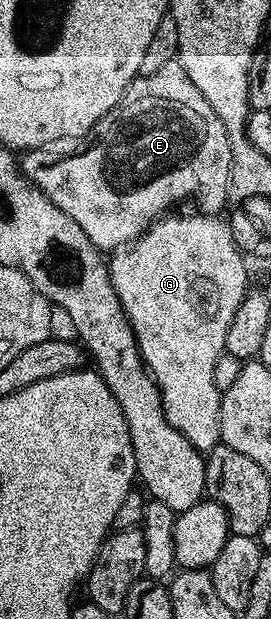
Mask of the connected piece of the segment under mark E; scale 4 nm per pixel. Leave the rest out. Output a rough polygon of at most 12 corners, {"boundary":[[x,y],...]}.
{"boundary":[[178,59],[22,175],[107,254],[222,213],[231,143]]}

